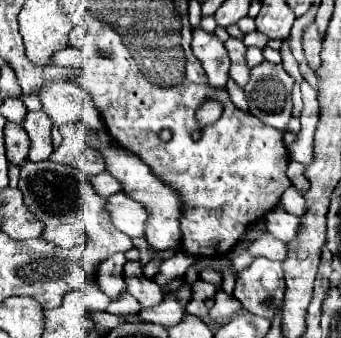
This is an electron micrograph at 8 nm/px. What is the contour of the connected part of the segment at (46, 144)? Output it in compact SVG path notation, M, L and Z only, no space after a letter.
M28 112L26 120L24 120L24 130L30 136L30 152L28 158L30 162L40 162L40 160L48 160L50 154L54 152L54 146L50 142L50 128L52 128L52 120L48 118L48 114L40 112Z

